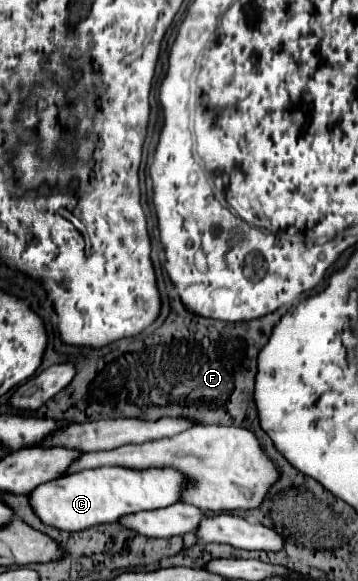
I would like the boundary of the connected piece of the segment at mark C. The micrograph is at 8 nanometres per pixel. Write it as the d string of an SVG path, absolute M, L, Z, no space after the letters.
M99 467L71 475L63 475L55 481L47 481L29 493L29 505L33 513L49 527L61 531L83 531L99 523L113 523L121 515L129 515L143 509L159 509L179 501L179 489L183 489L185 477L173 469L147 469L133 471L121 467Z

